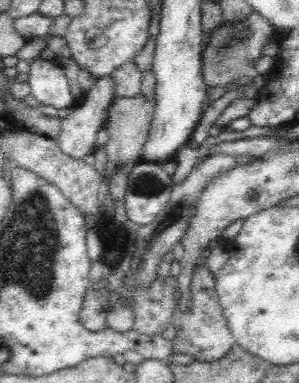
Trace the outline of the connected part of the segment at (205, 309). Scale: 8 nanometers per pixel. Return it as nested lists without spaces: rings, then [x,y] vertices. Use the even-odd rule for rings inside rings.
[[[201,261],[193,268],[193,279],[191,279],[191,315],[189,322],[180,330],[174,330],[170,337],[174,343],[173,351],[177,353],[195,356],[196,360],[213,361],[222,358],[229,353],[236,342],[230,329],[227,327],[221,304],[218,302],[215,287],[215,278]],[[183,351],[183,352],[182,352]]]

